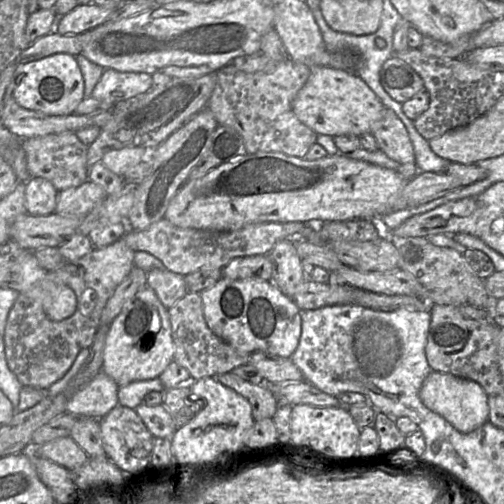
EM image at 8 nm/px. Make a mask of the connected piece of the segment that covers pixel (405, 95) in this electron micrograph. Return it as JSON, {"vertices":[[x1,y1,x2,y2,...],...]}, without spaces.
{"vertices":[[394,54,382,65,380,82,387,94,401,104,425,90,419,74]]}

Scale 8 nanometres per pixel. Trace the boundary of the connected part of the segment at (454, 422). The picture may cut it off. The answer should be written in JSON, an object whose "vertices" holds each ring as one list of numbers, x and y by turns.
{"vertices":[[432,371,419,392,421,402,463,434,470,433,489,420,488,395,475,381]]}

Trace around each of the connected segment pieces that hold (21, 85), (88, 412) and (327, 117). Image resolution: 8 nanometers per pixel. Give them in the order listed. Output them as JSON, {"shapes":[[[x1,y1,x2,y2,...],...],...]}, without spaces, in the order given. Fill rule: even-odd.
{"shapes":[[[56,53,19,66,13,75,12,97,21,107,45,115,75,113,84,99,84,80,76,57,67,53]],[[101,371,70,399,66,413,100,420,119,405,118,390,117,383]],[[320,66,311,69,310,76,304,86,299,90,292,102,292,110,296,117,317,134,332,136,356,135,369,133,372,124,380,119,384,105,372,91,372,89,356,74,335,69,327,66]]]}

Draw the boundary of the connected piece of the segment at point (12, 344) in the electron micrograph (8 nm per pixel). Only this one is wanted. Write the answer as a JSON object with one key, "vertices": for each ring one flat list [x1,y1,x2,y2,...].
{"vertices":[[120,238,106,247,94,247,79,259,65,260,61,267,48,271,50,280,70,287,76,295,76,311,64,320,49,319,40,301,19,294,7,318,4,344,8,367,22,386,48,390,67,373,79,352,92,346,108,300,134,267,134,253]]}

